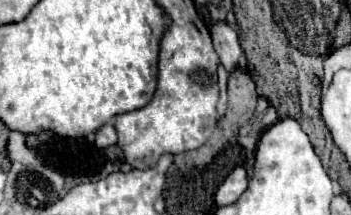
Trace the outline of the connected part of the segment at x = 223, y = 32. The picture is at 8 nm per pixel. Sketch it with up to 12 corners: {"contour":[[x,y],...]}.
{"contour":[[211,27],[213,47],[227,73],[243,65],[233,27]]}

